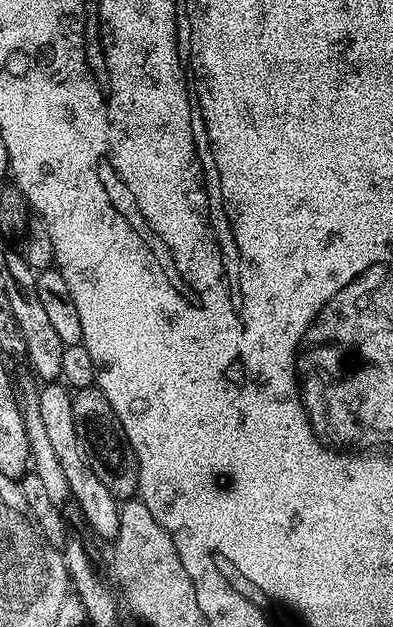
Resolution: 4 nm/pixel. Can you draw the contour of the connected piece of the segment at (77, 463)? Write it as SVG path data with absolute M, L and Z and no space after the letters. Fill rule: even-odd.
M49 381L42 387L45 388L36 392L39 401L39 414L43 416L43 426L45 426L51 445L55 448L55 453L59 453L59 462L62 463L63 473L67 476L69 494L75 503L77 499L77 507L81 510L86 525L99 538L112 541L119 533L121 503L115 497L111 497L110 491L103 485L103 481L99 481L99 477L95 477L91 465L87 465L87 461L83 457L81 446L75 437L75 413L71 413L73 396L70 388L61 381Z

